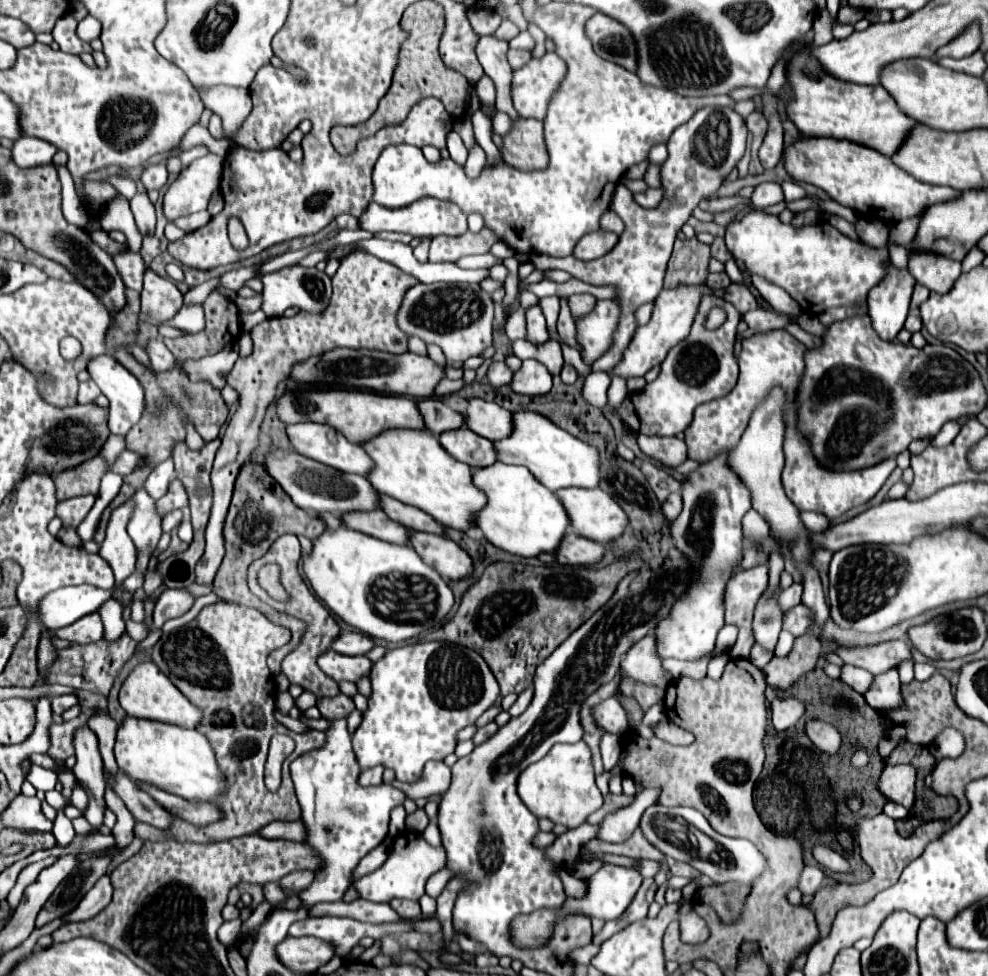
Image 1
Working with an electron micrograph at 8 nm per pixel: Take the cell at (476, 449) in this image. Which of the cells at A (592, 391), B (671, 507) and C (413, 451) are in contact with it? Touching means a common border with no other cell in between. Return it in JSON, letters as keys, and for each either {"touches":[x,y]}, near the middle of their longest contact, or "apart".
{"A":"apart","B":"apart","C":{"touches":[451,455]}}

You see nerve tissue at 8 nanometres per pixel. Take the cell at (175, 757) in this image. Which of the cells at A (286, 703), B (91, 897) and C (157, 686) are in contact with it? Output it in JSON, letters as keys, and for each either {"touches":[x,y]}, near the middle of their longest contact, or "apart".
{"A":"apart","B":"apart","C":{"touches":[161,721]}}

